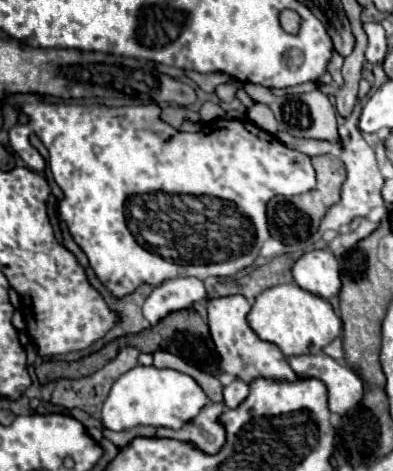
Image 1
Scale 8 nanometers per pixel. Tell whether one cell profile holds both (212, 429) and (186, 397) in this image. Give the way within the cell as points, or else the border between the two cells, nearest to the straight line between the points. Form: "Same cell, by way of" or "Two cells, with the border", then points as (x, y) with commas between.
Two cells, with the border (157, 428), (179, 431), (184, 428), (184, 425), (193, 421), (200, 414), (200, 411), (211, 403)

